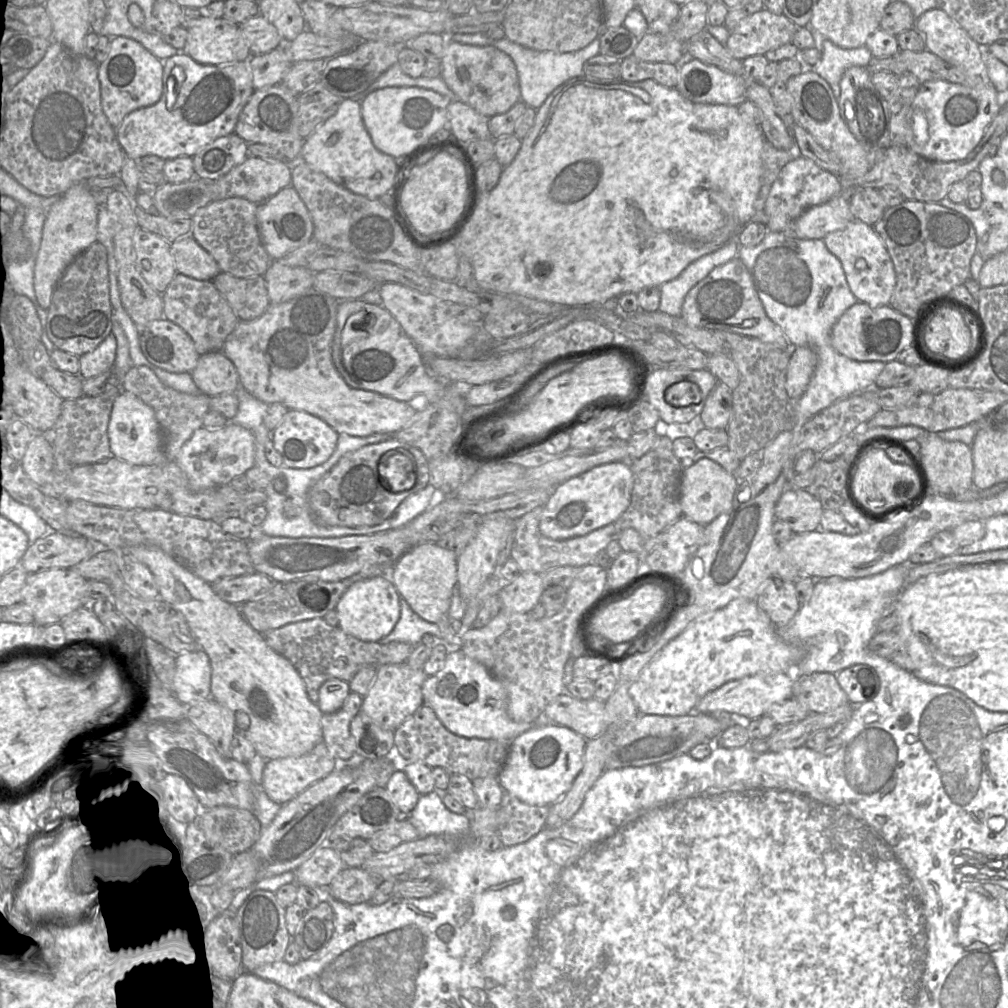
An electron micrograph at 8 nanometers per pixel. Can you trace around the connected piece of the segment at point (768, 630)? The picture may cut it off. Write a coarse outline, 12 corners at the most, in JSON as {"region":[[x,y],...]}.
{"region":[[755,600],[691,622],[628,692],[640,714],[696,713],[723,684],[792,673],[800,650]]}

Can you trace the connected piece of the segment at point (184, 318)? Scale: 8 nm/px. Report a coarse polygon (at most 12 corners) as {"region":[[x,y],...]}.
{"region":[[177,272],[163,318],[200,356],[221,351],[239,322],[210,280]]}

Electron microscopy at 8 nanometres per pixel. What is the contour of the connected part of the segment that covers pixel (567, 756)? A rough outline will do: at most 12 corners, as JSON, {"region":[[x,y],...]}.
{"region":[[534,726],[510,743],[498,781],[549,807],[581,771],[586,740]]}

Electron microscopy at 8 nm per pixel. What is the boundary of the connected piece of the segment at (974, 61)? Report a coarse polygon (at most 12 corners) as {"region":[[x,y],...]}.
{"region":[[940,8],[914,28],[926,50],[987,77],[981,45]]}

